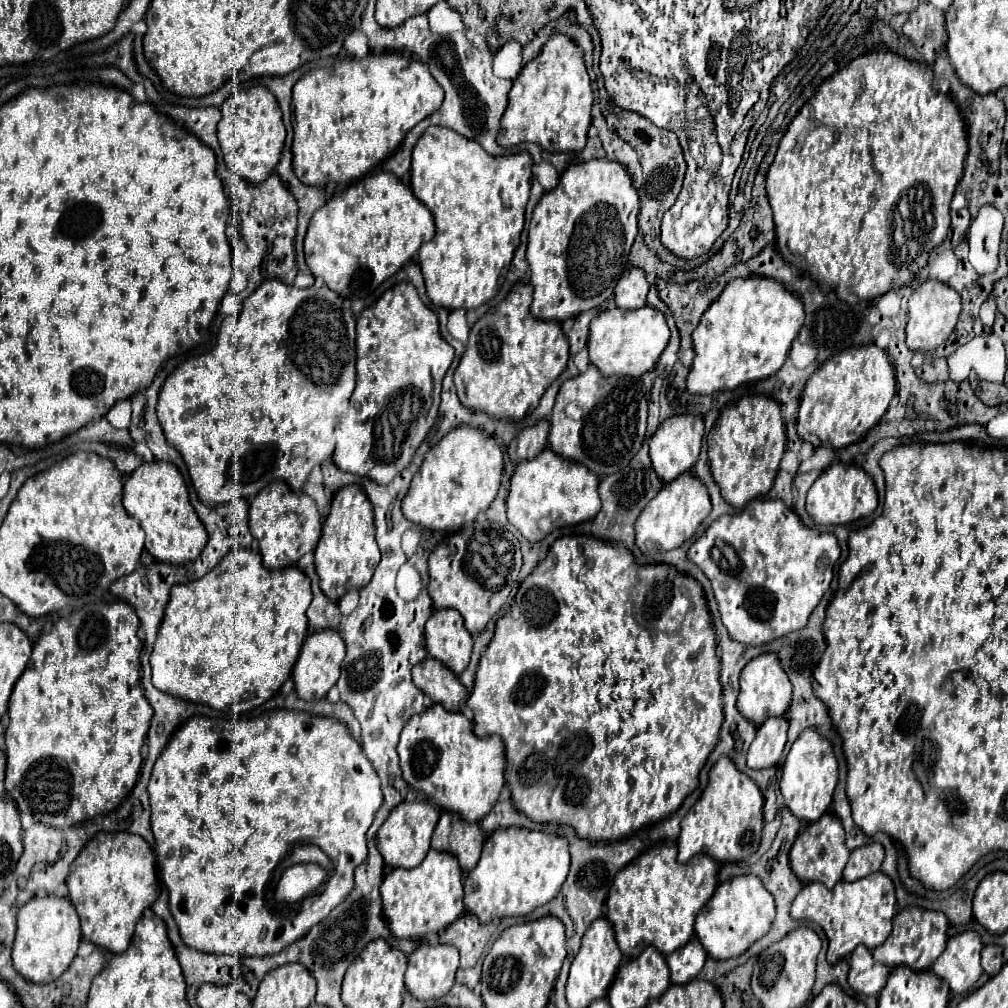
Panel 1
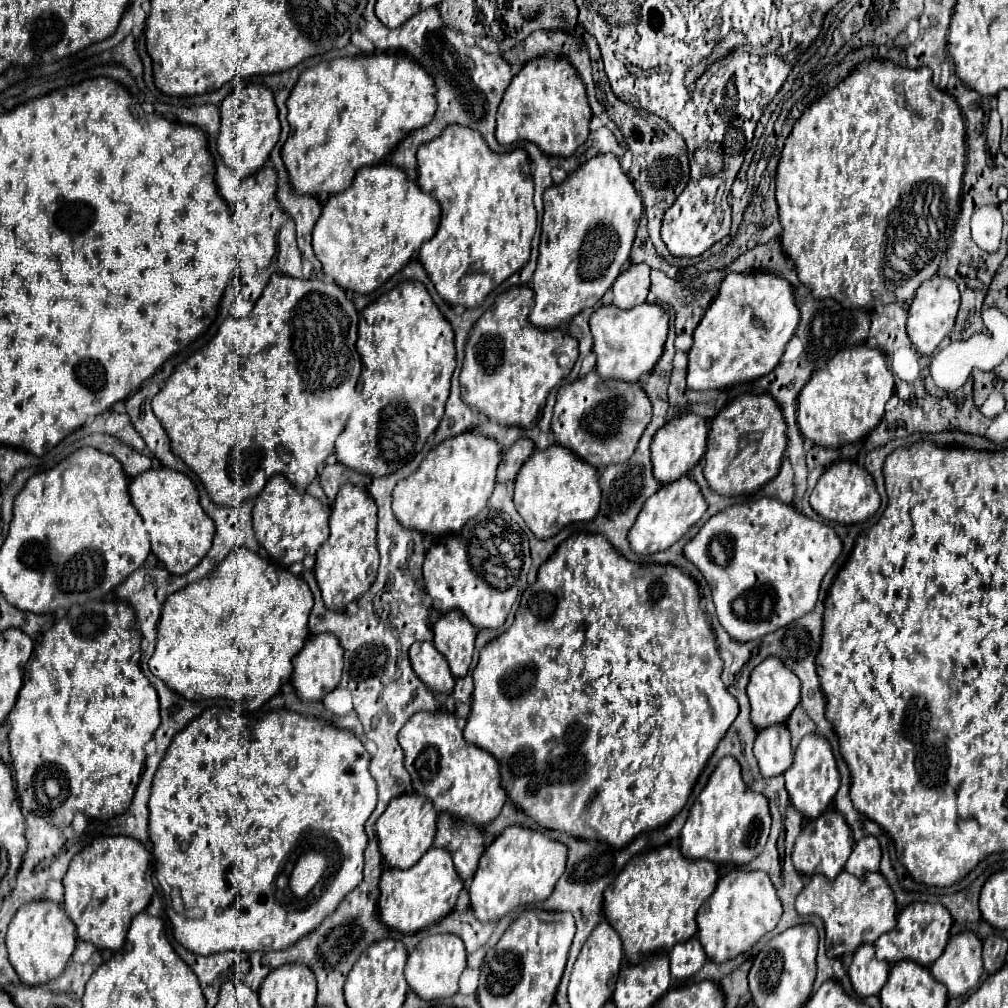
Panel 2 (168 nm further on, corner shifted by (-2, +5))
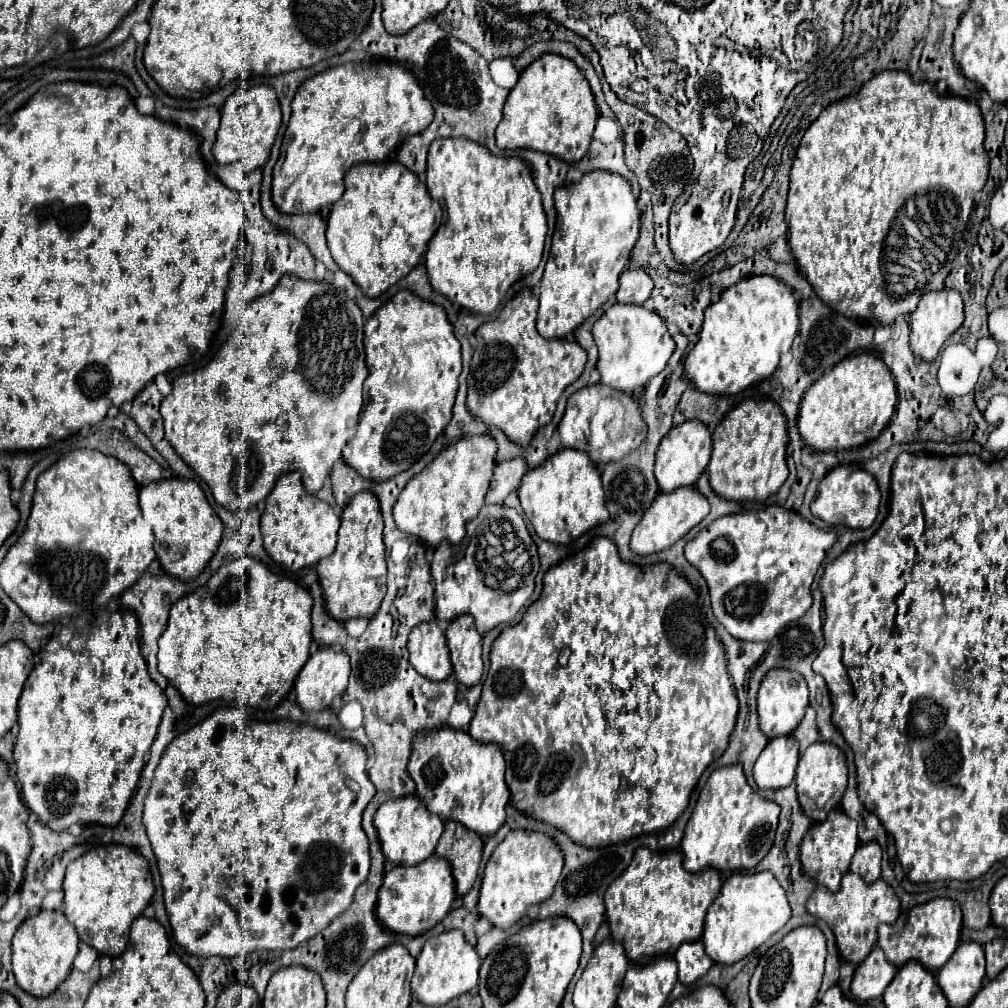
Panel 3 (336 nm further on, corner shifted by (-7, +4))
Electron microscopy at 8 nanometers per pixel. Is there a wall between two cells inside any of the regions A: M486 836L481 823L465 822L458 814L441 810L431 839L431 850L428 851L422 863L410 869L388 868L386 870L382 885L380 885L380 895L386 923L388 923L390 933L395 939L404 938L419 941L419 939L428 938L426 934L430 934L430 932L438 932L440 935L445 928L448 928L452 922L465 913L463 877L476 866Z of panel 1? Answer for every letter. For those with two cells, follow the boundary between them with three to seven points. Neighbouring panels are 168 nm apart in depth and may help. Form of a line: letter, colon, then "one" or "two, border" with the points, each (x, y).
A: two, border (431, 849), (440, 849), (451, 853), (464, 873)

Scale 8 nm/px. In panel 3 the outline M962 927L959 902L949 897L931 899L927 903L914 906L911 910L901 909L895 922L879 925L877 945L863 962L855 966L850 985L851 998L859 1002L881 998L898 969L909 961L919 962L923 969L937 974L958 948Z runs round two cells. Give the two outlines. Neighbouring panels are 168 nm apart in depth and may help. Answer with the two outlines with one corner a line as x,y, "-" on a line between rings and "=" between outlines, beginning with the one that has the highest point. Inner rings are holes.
937,897
924,904
918,904
911,910
901,909
900,915
891,924
881,923
877,928
877,945
883,950
885,959
891,962
891,965
898,969
909,961
919,962
923,969
937,974
942,966
947,963
961,941
960,934
962,930
962,910
959,902
949,897
=
875,945
867,958
855,967
850,995
853,1000
859,1002
881,998
898,972
898,968
885,959
885,954
878,945

